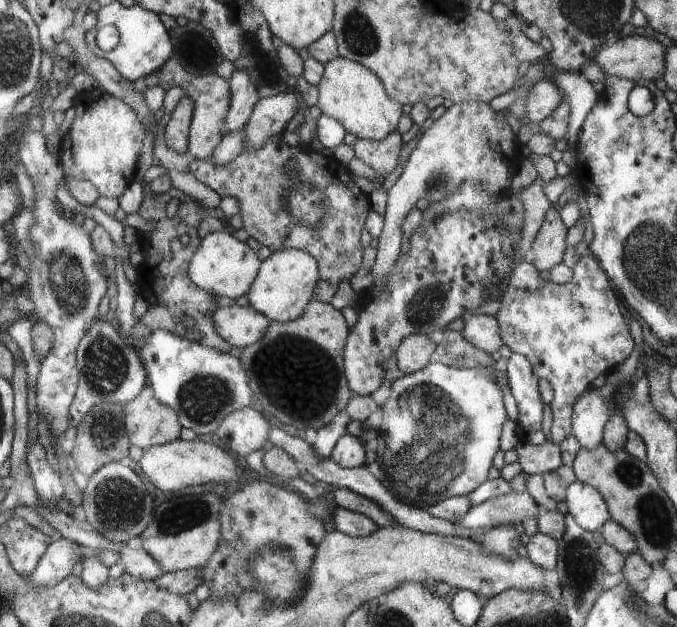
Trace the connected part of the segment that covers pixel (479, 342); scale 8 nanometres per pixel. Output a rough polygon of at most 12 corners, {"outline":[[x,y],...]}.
{"outline":[[495,316],[464,320],[462,338],[497,356],[505,342]]}

